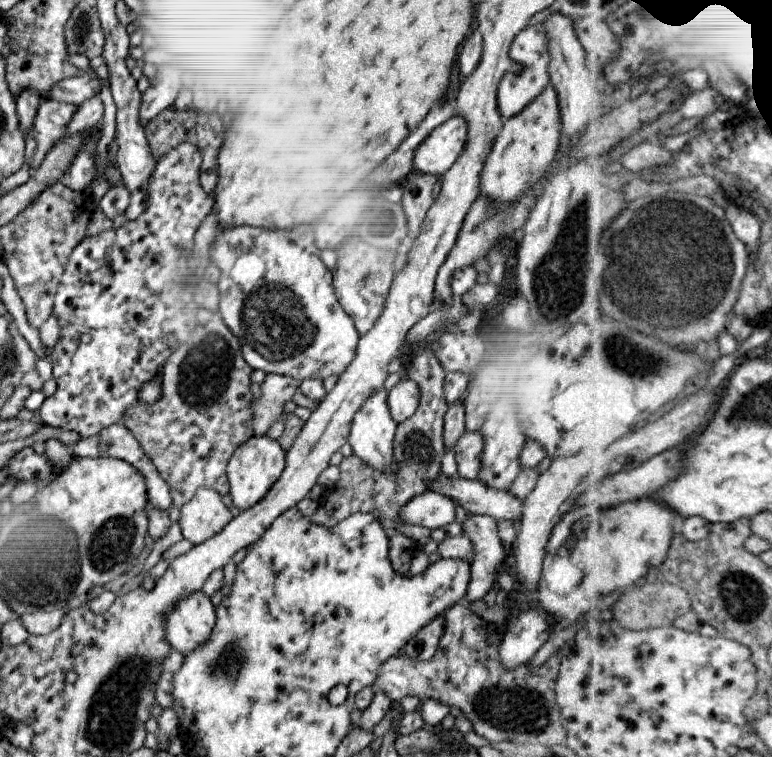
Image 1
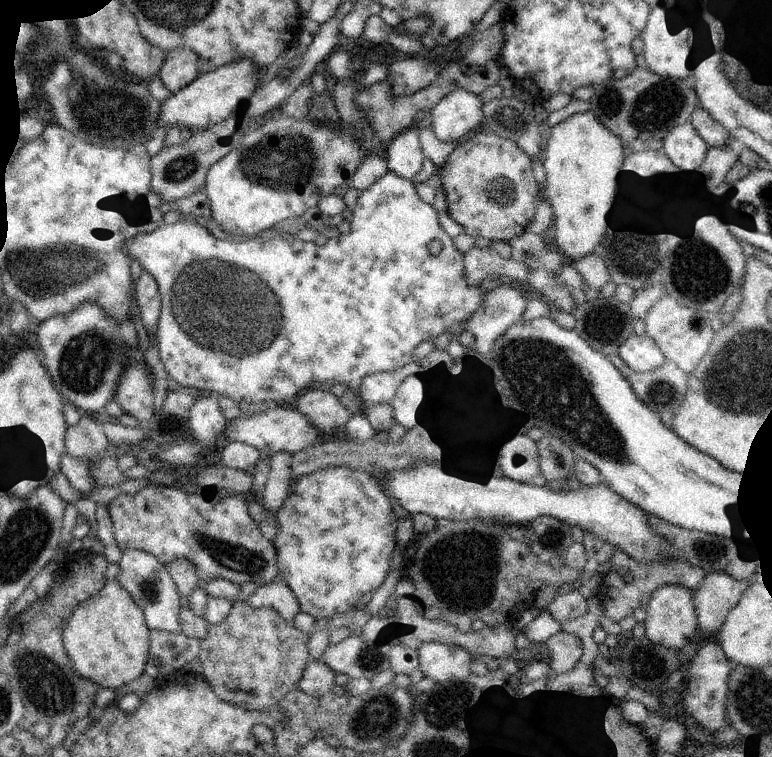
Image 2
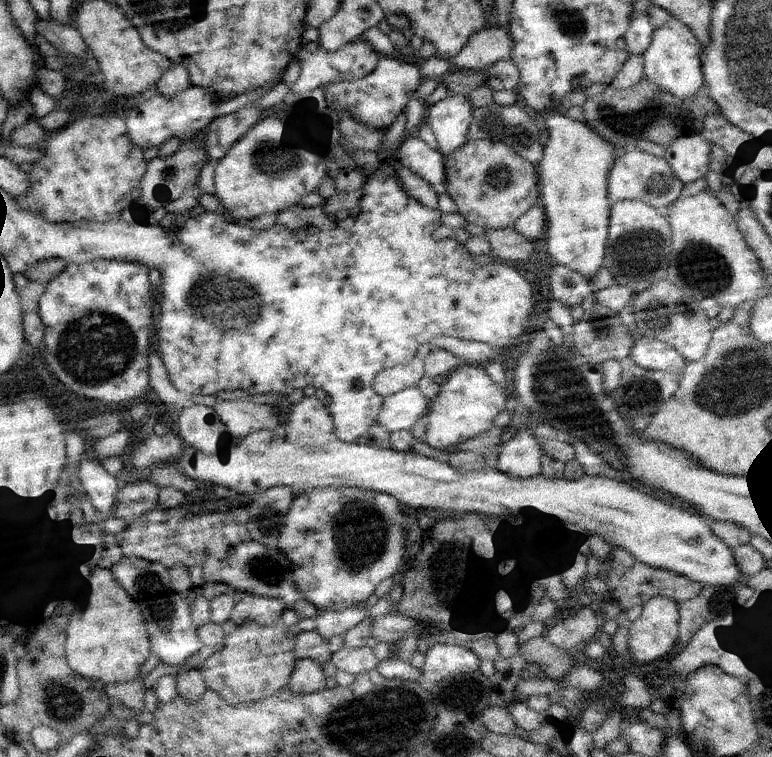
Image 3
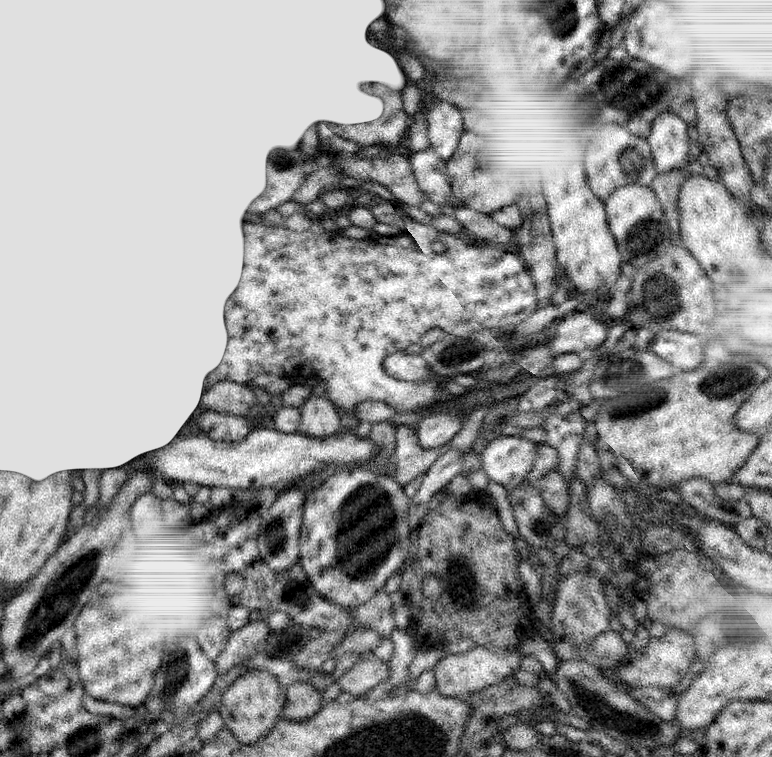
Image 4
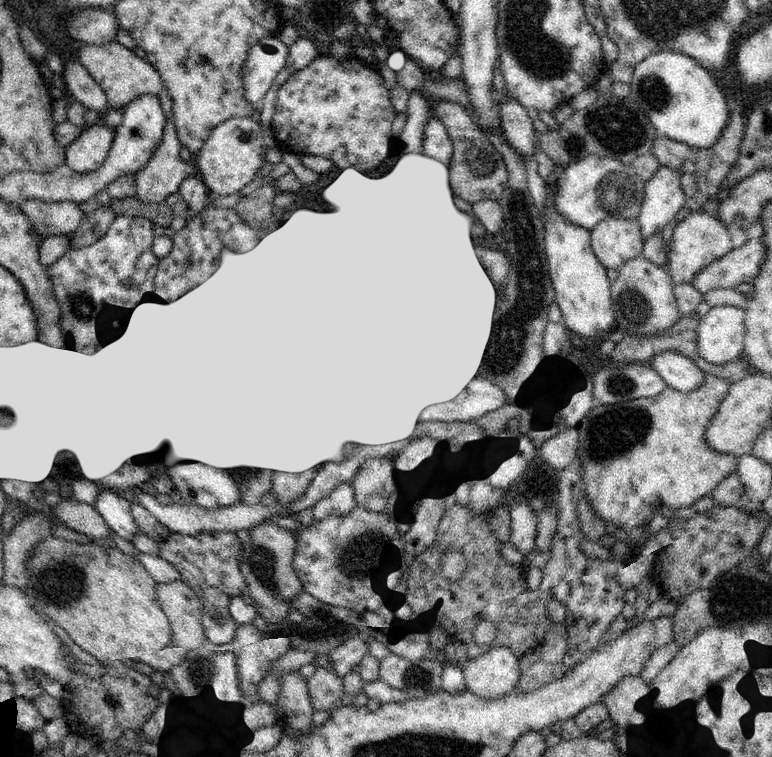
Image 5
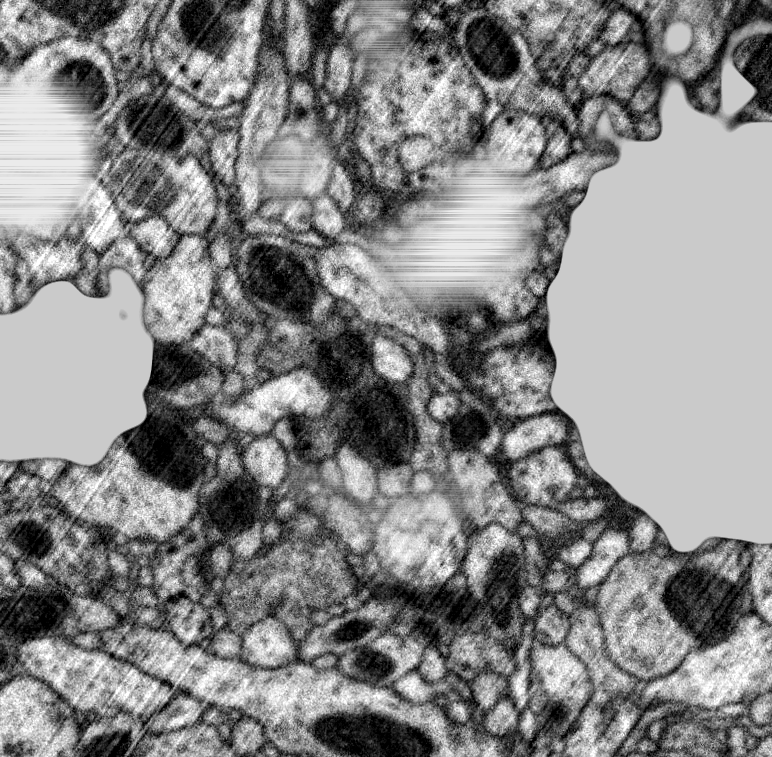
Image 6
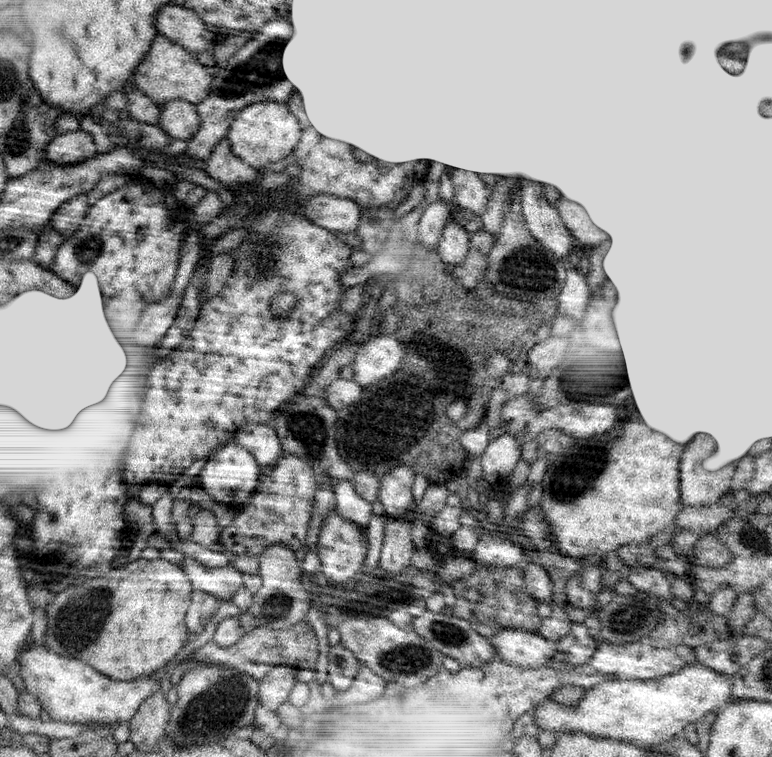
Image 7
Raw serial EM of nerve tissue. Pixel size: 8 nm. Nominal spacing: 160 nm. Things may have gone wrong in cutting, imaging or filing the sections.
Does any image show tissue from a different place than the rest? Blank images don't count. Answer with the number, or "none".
1

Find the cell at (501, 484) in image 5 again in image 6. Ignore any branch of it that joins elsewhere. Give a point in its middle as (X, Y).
(265, 460)

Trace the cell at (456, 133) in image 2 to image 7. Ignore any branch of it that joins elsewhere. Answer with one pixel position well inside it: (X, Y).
(471, 192)

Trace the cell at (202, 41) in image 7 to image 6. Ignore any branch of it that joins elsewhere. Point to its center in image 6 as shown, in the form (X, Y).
(622, 26)

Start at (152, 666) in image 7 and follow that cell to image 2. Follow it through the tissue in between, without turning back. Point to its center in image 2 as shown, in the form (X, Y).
(108, 641)

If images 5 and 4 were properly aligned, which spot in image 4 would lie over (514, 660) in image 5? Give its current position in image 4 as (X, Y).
(508, 655)

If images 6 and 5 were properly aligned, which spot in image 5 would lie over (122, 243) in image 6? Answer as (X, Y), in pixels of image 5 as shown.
(629, 254)

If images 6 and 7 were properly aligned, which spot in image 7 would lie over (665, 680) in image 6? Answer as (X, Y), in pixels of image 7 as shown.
(108, 687)

